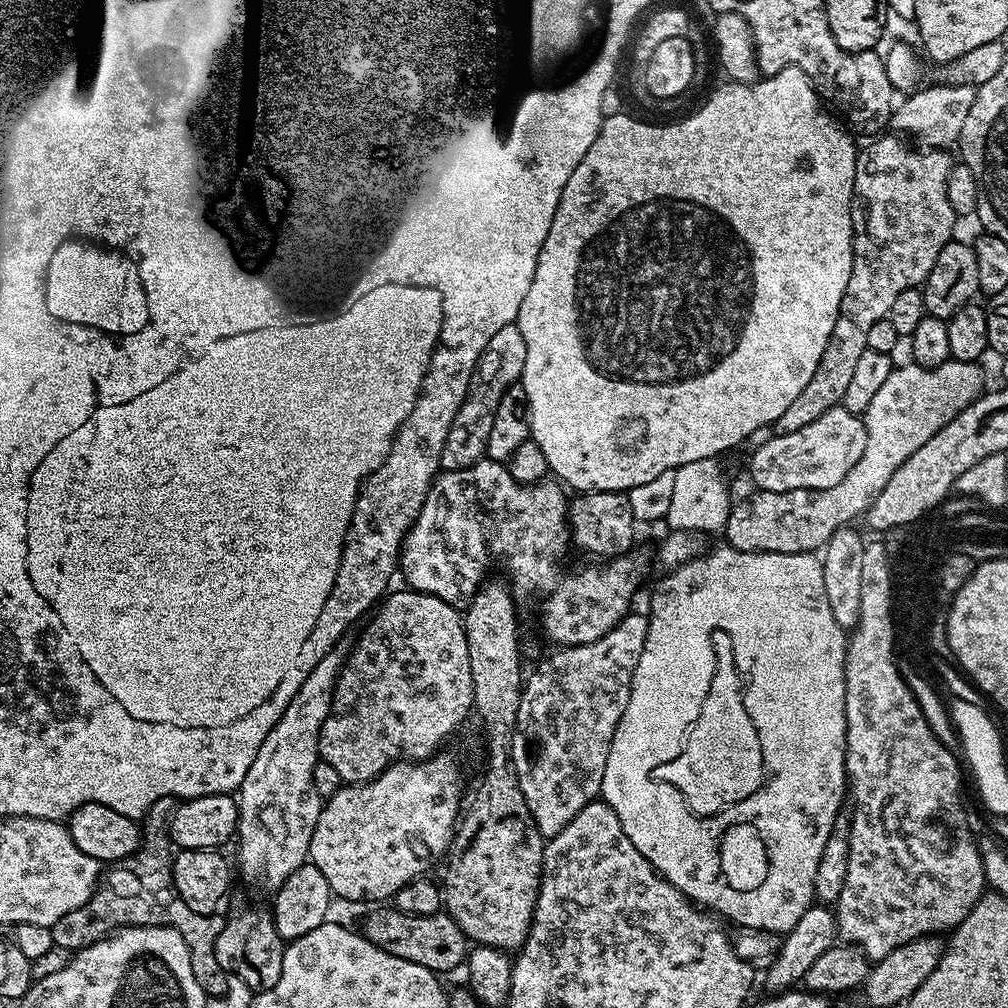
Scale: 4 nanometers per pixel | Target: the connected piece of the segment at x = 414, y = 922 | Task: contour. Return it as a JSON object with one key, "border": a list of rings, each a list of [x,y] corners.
{"border":[[[380,906],[364,920],[362,934],[383,952],[389,952],[402,960],[409,960],[418,966],[426,966],[431,972],[445,974],[463,965],[468,959],[470,943],[464,937],[465,929],[447,911],[439,910],[432,915],[413,914],[399,911],[392,906]]]}

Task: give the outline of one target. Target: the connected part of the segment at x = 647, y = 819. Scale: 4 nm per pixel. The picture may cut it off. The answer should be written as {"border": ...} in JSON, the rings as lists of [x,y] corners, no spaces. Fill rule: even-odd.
{"border":[[[721,546],[721,548],[716,548],[716,549],[714,549],[714,550],[713,550],[713,552],[708,552],[708,553],[707,553],[707,552],[708,552],[708,551],[705,551],[705,552],[704,552],[704,553],[703,553],[703,555],[701,555],[701,556],[700,556],[700,557],[699,557],[699,558],[697,558],[697,559],[695,559],[695,560],[688,560],[688,561],[687,561],[687,562],[686,562],[686,563],[684,563],[684,564],[682,564],[682,565],[680,565],[680,567],[679,567],[679,568],[674,568],[674,569],[671,569],[671,571],[669,571],[669,572],[668,572],[668,573],[667,573],[667,575],[668,575],[668,577],[666,577],[666,578],[665,578],[665,580],[664,580],[664,581],[662,581],[662,582],[661,582],[661,584],[660,584],[660,589],[658,589],[658,590],[657,590],[657,592],[656,592],[656,597],[654,597],[654,598],[653,598],[653,600],[652,600],[652,612],[651,612],[651,611],[650,611],[650,617],[649,617],[649,619],[648,619],[648,633],[647,633],[647,634],[646,634],[646,646],[642,646],[642,658],[638,658],[638,670],[634,670],[634,682],[633,682],[633,683],[632,683],[632,689],[631,689],[631,690],[630,690],[630,702],[629,702],[629,703],[628,703],[628,706],[629,706],[629,707],[628,707],[628,709],[627,709],[627,710],[626,710],[626,711],[625,711],[625,712],[624,712],[624,713],[623,713],[623,714],[622,714],[622,718],[621,718],[621,719],[620,719],[620,721],[619,721],[619,722],[618,722],[618,730],[614,730],[614,742],[610,742],[610,754],[609,754],[609,755],[608,755],[608,757],[607,757],[607,758],[606,758],[606,774],[605,774],[605,775],[604,775],[604,777],[603,777],[603,778],[602,778],[602,786],[601,786],[601,787],[600,787],[600,796],[601,796],[601,797],[602,797],[602,800],[603,800],[603,803],[605,803],[605,804],[608,804],[608,805],[610,805],[610,806],[611,806],[611,808],[612,808],[612,809],[613,809],[613,810],[614,810],[614,811],[616,811],[616,813],[617,813],[617,814],[618,814],[618,818],[619,818],[619,819],[620,819],[620,821],[621,821],[621,822],[622,822],[622,830],[626,830],[626,838],[630,838],[630,842],[634,842],[634,846],[638,846],[638,850],[639,850],[639,851],[640,851],[640,852],[641,852],[641,854],[643,854],[643,855],[644,855],[644,856],[645,856],[645,858],[647,858],[647,859],[648,859],[648,861],[649,861],[649,862],[650,862],[650,863],[652,863],[652,865],[653,865],[653,866],[654,866],[654,867],[656,867],[656,871],[657,871],[657,872],[659,872],[659,873],[660,873],[660,875],[661,875],[661,876],[664,876],[664,877],[666,877],[666,879],[667,879],[667,880],[668,880],[668,881],[670,881],[670,882],[671,882],[671,883],[672,883],[672,884],[673,884],[673,885],[674,885],[674,887],[675,887],[675,888],[677,888],[677,889],[678,889],[678,890],[679,890],[679,892],[680,892],[680,893],[681,893],[681,894],[682,894],[682,895],[684,895],[684,896],[687,896],[687,897],[689,897],[689,898],[691,898],[691,899],[692,899],[692,900],[693,900],[693,901],[695,901],[695,903],[696,903],[696,904],[697,904],[697,905],[700,905],[700,906],[703,906],[703,907],[704,907],[704,908],[705,908],[705,909],[708,909],[708,910],[711,910],[711,911],[712,911],[712,912],[713,912],[713,913],[716,913],[716,914],[719,914],[719,915],[720,915],[720,916],[721,916],[721,917],[723,917],[723,919],[724,919],[724,920],[725,920],[725,921],[727,921],[727,920],[726,920],[726,919],[728,919],[728,920],[732,920],[732,919],[734,919],[734,918],[735,918],[735,916],[736,916],[736,920],[737,920],[737,922],[738,922],[738,923],[737,923],[737,925],[739,925],[739,927],[740,927],[740,928],[757,928],[757,929],[767,929],[767,930],[779,930],[779,931],[780,931],[780,932],[781,932],[781,933],[784,933],[784,934],[787,934],[787,933],[789,933],[789,932],[791,932],[791,931],[792,931],[792,927],[793,927],[793,926],[794,926],[794,925],[796,925],[796,924],[797,924],[797,922],[799,922],[799,921],[800,921],[800,919],[801,919],[801,918],[802,918],[802,914],[806,914],[806,910],[807,910],[807,909],[808,909],[808,907],[809,907],[809,906],[810,906],[810,898],[812,898],[812,897],[815,897],[815,895],[816,895],[816,887],[815,887],[815,885],[812,885],[812,884],[810,884],[810,876],[811,876],[811,877],[815,877],[815,876],[816,876],[816,875],[817,875],[817,874],[818,874],[818,866],[819,866],[819,864],[820,864],[820,861],[823,861],[823,860],[824,860],[824,859],[825,859],[825,856],[826,856],[826,849],[827,849],[827,847],[828,847],[828,845],[829,845],[829,842],[828,842],[828,839],[829,839],[829,838],[830,838],[830,834],[831,834],[831,833],[832,833],[832,827],[833,827],[833,826],[834,826],[834,822],[835,822],[835,821],[836,821],[836,817],[837,817],[837,816],[839,816],[839,815],[841,815],[841,812],[842,812],[842,808],[840,808],[840,803],[842,803],[842,802],[843,802],[843,800],[846,800],[846,781],[847,781],[847,780],[848,780],[848,779],[849,779],[849,775],[848,775],[848,722],[847,722],[847,716],[846,716],[846,682],[847,682],[847,681],[848,681],[848,677],[847,677],[847,675],[846,675],[846,661],[847,661],[847,658],[848,658],[848,645],[847,645],[847,643],[846,643],[846,632],[845,632],[845,629],[843,629],[843,628],[840,628],[840,627],[839,627],[839,626],[838,626],[838,622],[836,622],[836,621],[835,621],[835,620],[834,620],[834,610],[830,610],[830,598],[826,598],[826,582],[825,582],[825,581],[824,581],[824,565],[823,565],[823,563],[822,563],[822,560],[821,560],[821,557],[820,557],[820,556],[819,556],[819,555],[816,555],[816,554],[813,554],[813,553],[811,553],[811,552],[802,552],[802,551],[799,551],[799,550],[792,550],[792,551],[789,551],[789,552],[787,552],[787,551],[783,551],[783,552],[739,552],[739,550],[738,550],[738,549],[737,549],[737,548],[730,548],[730,547],[727,547],[727,546]],[[718,631],[724,631],[724,632],[725,632],[725,633],[726,633],[726,634],[731,634],[731,636],[735,636],[735,639],[734,639],[734,643],[735,643],[735,645],[737,645],[737,646],[739,646],[739,648],[740,648],[740,651],[741,651],[741,653],[742,653],[742,657],[743,657],[743,659],[744,659],[744,661],[745,661],[745,662],[746,662],[746,666],[747,666],[747,667],[748,667],[748,669],[749,669],[749,670],[750,670],[750,675],[751,675],[751,677],[752,677],[752,687],[751,687],[751,693],[750,693],[750,703],[751,703],[751,709],[752,709],[752,713],[751,713],[751,714],[752,714],[752,716],[756,716],[756,724],[760,724],[760,730],[763,730],[763,732],[765,732],[765,734],[766,734],[766,738],[767,738],[767,739],[768,739],[768,740],[772,740],[772,739],[773,739],[773,738],[778,738],[778,742],[783,742],[783,743],[784,743],[784,744],[788,744],[788,745],[789,745],[789,746],[795,746],[795,748],[796,748],[796,749],[798,749],[798,750],[797,750],[797,751],[796,751],[796,756],[792,756],[792,764],[788,764],[788,768],[784,768],[784,772],[780,772],[780,781],[778,781],[778,783],[776,783],[776,784],[767,784],[767,783],[765,783],[765,784],[764,784],[764,786],[763,786],[763,787],[762,787],[762,788],[760,788],[760,789],[758,789],[758,791],[757,791],[757,792],[755,792],[755,793],[753,793],[753,795],[752,795],[752,796],[750,796],[750,797],[747,797],[747,798],[745,798],[745,800],[744,800],[744,801],[742,801],[742,802],[740,802],[740,803],[739,803],[739,805],[738,805],[738,807],[737,807],[737,808],[736,808],[736,809],[735,809],[735,810],[732,810],[732,811],[729,811],[729,812],[728,812],[728,813],[727,813],[727,816],[728,816],[728,815],[729,815],[729,816],[728,816],[728,820],[729,820],[729,822],[730,822],[730,823],[732,823],[732,825],[730,825],[730,826],[729,826],[729,828],[728,828],[728,824],[727,824],[727,822],[726,822],[726,821],[724,821],[724,820],[722,820],[722,819],[724,819],[724,818],[701,818],[701,817],[699,817],[699,816],[697,816],[697,815],[696,815],[696,814],[695,814],[695,813],[693,813],[693,812],[692,812],[692,809],[691,809],[691,808],[689,808],[689,807],[687,807],[687,806],[681,806],[681,808],[672,808],[672,804],[671,804],[671,802],[670,802],[670,801],[668,801],[668,794],[670,794],[670,792],[669,792],[669,789],[668,789],[668,788],[667,788],[667,787],[664,787],[664,786],[658,786],[658,785],[657,785],[657,784],[656,784],[656,783],[655,783],[655,781],[653,781],[653,780],[652,780],[652,779],[651,779],[651,770],[652,770],[652,768],[654,768],[654,767],[656,767],[656,766],[662,766],[662,764],[663,764],[663,763],[670,763],[670,762],[671,762],[671,761],[672,761],[672,760],[674,760],[674,759],[676,759],[676,758],[678,758],[678,756],[679,756],[679,755],[680,755],[680,750],[679,750],[679,742],[680,742],[680,737],[681,737],[681,727],[682,727],[682,725],[684,725],[684,723],[685,723],[685,722],[687,722],[687,720],[690,720],[690,719],[691,719],[691,718],[693,718],[693,717],[698,717],[698,716],[699,716],[699,714],[698,714],[698,709],[699,709],[699,708],[701,708],[701,705],[702,705],[702,702],[705,702],[705,700],[706,700],[706,699],[705,699],[705,695],[706,695],[706,690],[708,690],[708,689],[709,689],[709,687],[710,687],[710,670],[713,670],[713,656],[712,656],[712,654],[711,654],[711,648],[712,648],[712,636],[713,636],[713,635],[715,635],[715,633],[716,633],[716,632],[718,632]],[[724,843],[728,843],[728,848],[729,848],[729,852],[723,852],[723,850],[722,850],[722,849],[720,849],[720,844],[724,844]]]}

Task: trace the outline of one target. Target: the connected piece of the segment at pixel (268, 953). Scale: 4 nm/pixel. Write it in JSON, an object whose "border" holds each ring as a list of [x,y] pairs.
{"border":[[[244,908],[231,917],[227,917],[222,934],[216,943],[218,966],[228,973],[229,977],[240,980],[253,993],[265,992],[278,982],[282,974],[282,958],[285,941],[276,933],[276,924],[272,921],[272,913],[265,908]]]}

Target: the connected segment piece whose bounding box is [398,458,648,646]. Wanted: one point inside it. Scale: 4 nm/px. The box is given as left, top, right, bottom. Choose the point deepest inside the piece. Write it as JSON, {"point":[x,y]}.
{"point":[468,515]}

